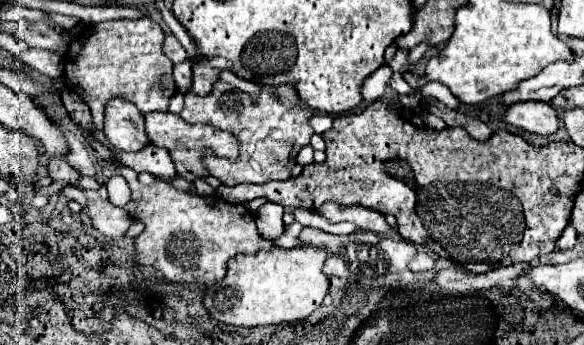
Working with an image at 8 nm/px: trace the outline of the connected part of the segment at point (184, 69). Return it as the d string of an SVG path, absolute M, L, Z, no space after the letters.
M189 59L174 65L173 78L179 93L183 93L183 95L189 93L189 89L191 89L191 61Z

